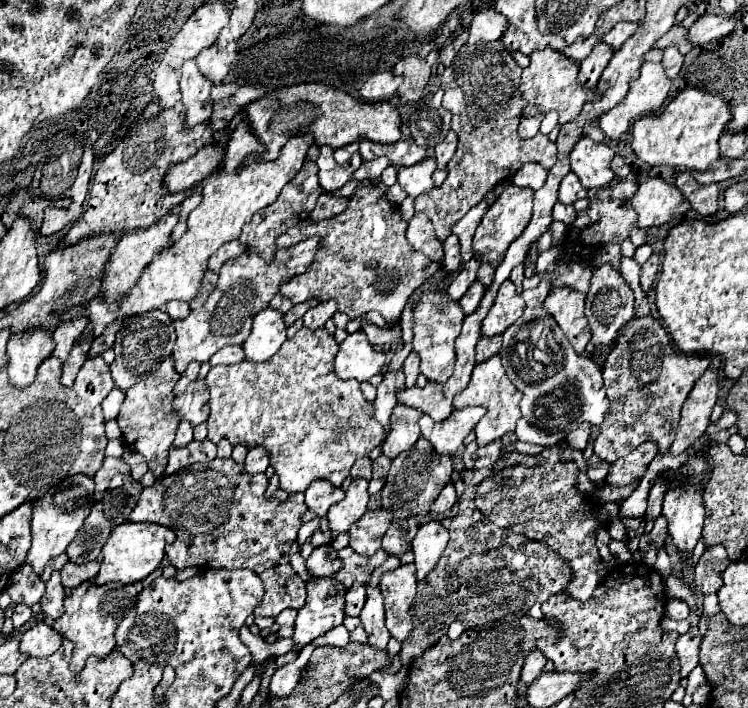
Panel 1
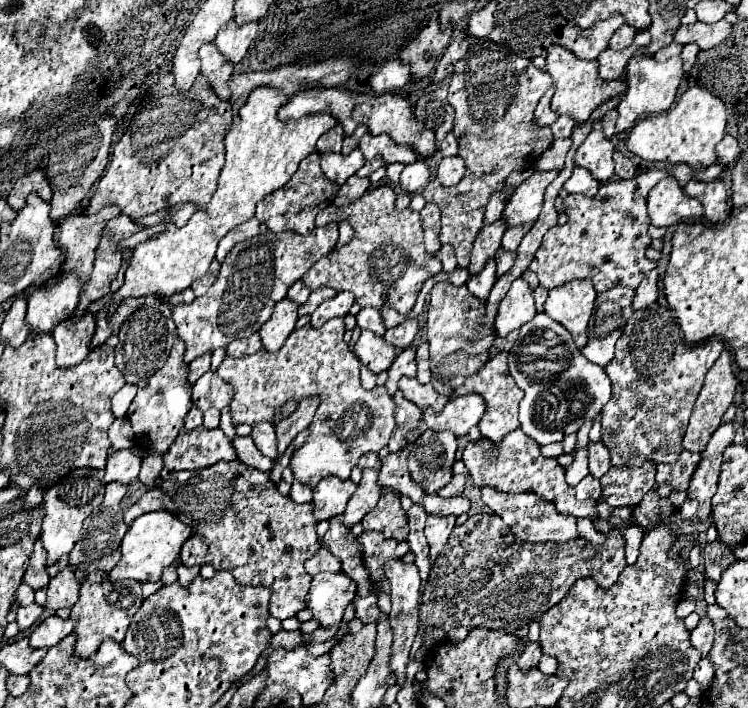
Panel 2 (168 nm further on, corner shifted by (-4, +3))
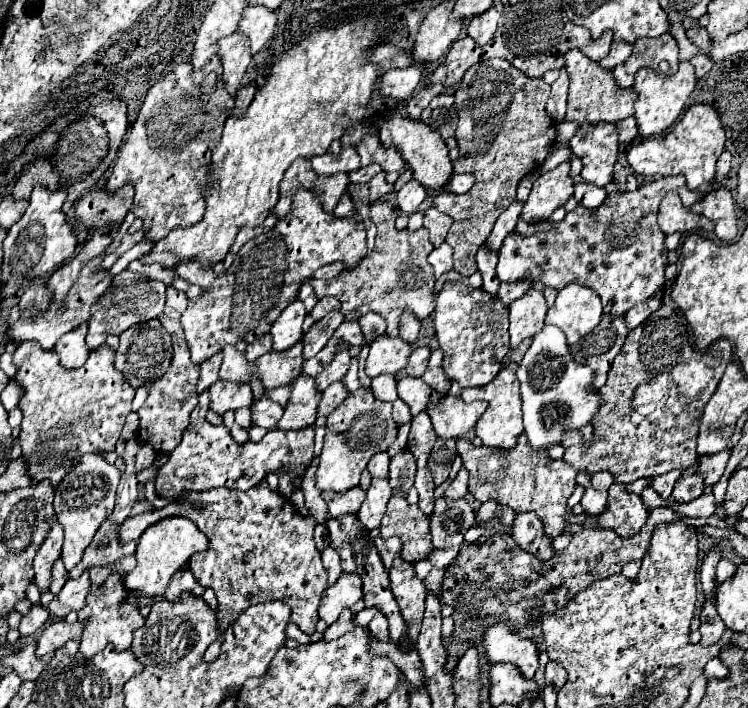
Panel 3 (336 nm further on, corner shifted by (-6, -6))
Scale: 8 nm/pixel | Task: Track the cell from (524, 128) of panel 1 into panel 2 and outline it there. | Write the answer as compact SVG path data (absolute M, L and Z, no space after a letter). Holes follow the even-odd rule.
M551 90L543 94L543 98L539 100L539 104L537 104L537 108L535 108L535 122L537 122L539 126L551 126L551 124L557 120L557 114L551 112L549 102L551 102Z

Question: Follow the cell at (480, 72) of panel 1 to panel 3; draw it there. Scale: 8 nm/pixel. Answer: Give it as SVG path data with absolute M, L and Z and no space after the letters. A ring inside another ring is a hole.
M489 59L473 65L459 83L459 89L455 91L455 109L459 113L459 125L457 125L457 143L459 143L459 157L453 161L455 171L459 173L471 173L475 175L475 185L469 193L465 195L453 195L441 191L435 199L433 205L441 211L453 217L453 225L447 235L447 243L455 251L455 265L453 269L459 271L463 277L469 277L477 271L475 265L475 253L477 249L485 243L493 229L493 221L515 201L515 191L519 181L531 173L533 169L541 167L547 153L551 151L555 143L555 133L551 129L555 127L553 119L545 111L545 103L549 97L551 87L543 79L531 79L519 69L515 69L509 61L505 59Z

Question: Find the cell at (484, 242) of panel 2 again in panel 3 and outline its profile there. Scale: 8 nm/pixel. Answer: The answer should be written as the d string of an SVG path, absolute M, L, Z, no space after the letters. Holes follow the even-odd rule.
M515 201L507 207L507 211L503 211L489 235L489 239L485 241L485 245L489 245L491 249L499 249L501 247L501 241L515 229L517 221L519 221L519 215L521 215L521 209L523 209L523 201Z

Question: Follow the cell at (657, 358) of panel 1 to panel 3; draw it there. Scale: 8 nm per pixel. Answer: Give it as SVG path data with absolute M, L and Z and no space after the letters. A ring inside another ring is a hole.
M663 305L649 317L649 321L643 321L637 329L629 331L621 353L611 365L607 383L599 389L603 403L591 421L593 439L565 449L563 461L569 463L575 471L585 471L587 475L597 471L611 471L617 483L631 483L643 477L655 477L673 469L691 467L699 459L695 447L703 409L715 393L723 371L731 361L731 355L731 343L727 341L715 341L705 351L693 349L693 345L687 341L681 313L671 305ZM643 383L653 383L653 401L633 401L635 389Z

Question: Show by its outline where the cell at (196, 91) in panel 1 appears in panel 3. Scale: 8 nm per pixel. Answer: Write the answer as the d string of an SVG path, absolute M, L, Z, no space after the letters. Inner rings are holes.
M233 33L229 37L223 37L219 41L219 57L223 59L223 85L233 97L251 63L249 39L243 33Z

